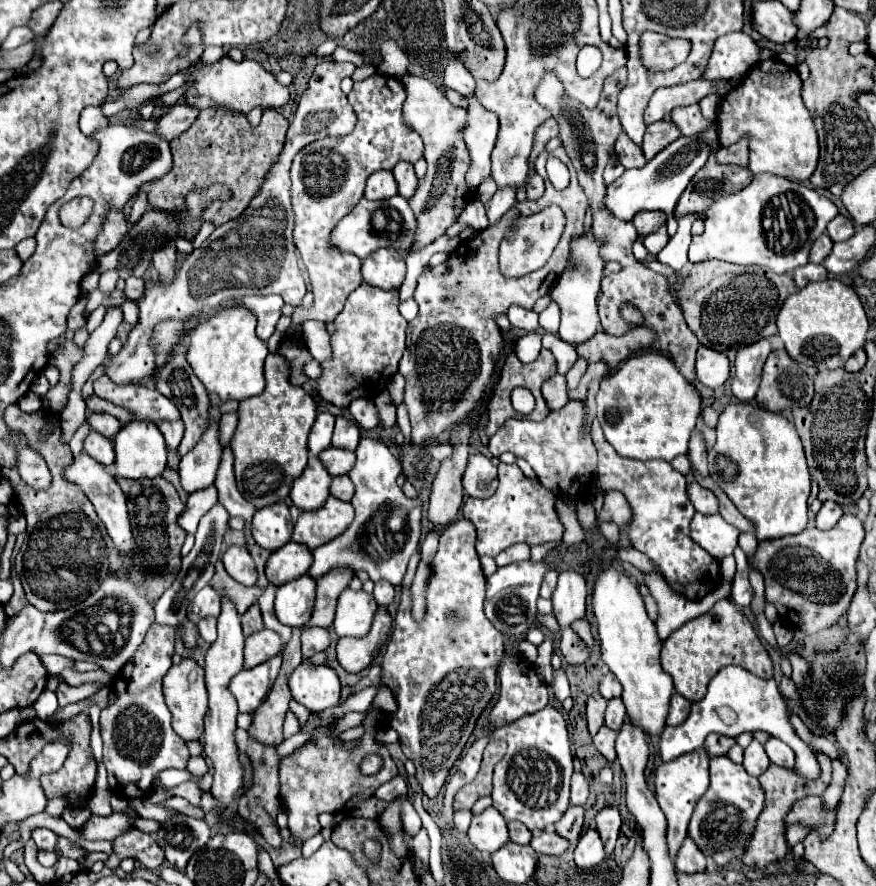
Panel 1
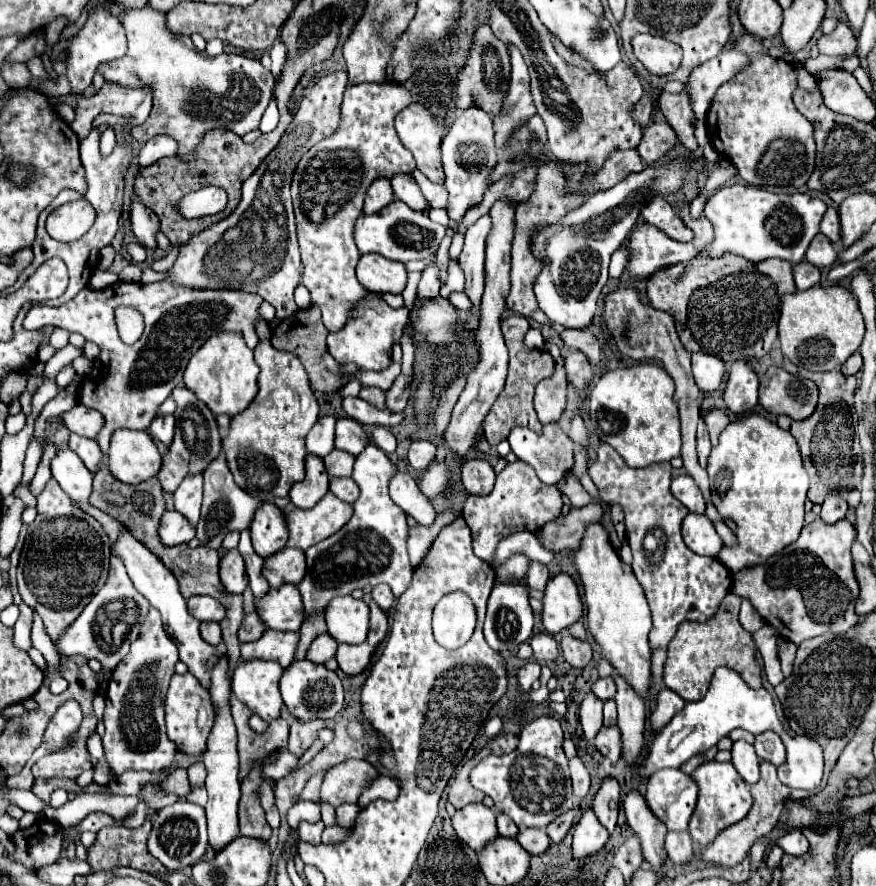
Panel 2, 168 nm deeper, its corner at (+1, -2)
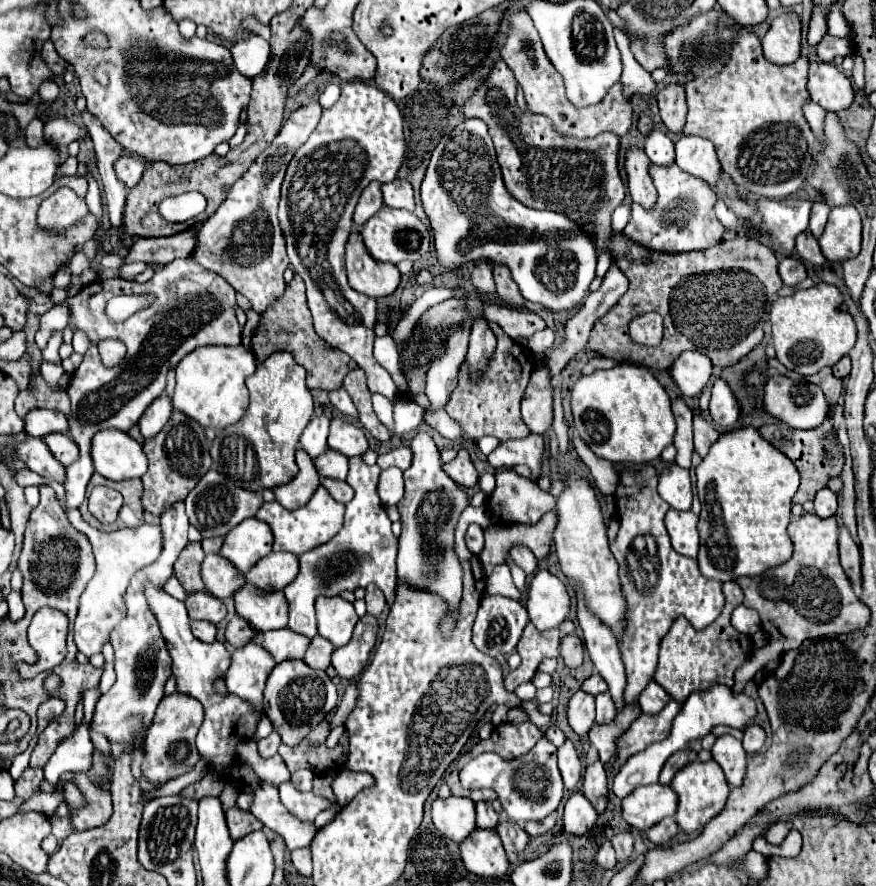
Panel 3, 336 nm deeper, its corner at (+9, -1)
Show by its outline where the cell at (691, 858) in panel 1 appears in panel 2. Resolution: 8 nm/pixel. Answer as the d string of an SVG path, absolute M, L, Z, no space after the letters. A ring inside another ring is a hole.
M668 832L666 836L666 852L672 864L686 864L694 856L692 838L688 832Z

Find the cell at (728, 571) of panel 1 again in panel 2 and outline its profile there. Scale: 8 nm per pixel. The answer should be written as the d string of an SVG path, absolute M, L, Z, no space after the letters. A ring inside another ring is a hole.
M758 414L740 416L722 430L718 446L710 452L706 470L714 494L712 502L738 536L736 548L722 548L718 554L718 560L730 572L762 564L798 538L804 526L808 476L790 432Z

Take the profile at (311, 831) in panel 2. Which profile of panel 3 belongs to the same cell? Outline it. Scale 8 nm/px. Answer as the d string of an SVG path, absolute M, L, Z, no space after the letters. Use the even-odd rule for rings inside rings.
M290 781L282 783L278 789L280 789L282 803L290 809L290 813L294 813L296 817L300 817L302 821L310 821L312 823L314 817L320 811L332 807L332 801L322 799L320 795L314 795L314 793L302 793Z

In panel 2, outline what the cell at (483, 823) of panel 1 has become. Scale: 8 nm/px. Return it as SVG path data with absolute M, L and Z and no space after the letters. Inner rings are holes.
M468 804L466 808L456 810L452 826L456 834L476 852L480 852L490 840L498 838L496 812L484 804Z

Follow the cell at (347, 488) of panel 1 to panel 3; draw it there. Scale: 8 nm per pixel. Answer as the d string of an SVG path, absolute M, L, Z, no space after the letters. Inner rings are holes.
M324 479L322 485L330 491L330 495L338 501L338 503L348 503L352 499L352 487L346 481L336 481L336 479Z

